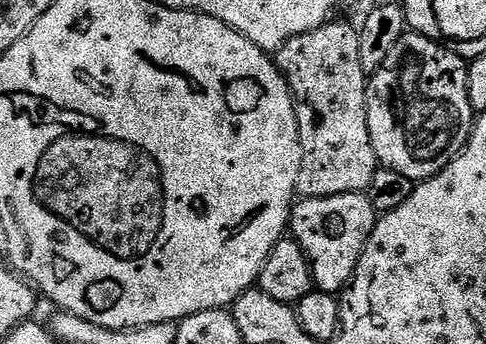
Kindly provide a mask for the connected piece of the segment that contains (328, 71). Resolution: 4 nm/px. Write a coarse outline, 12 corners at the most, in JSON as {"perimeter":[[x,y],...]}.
{"perimeter":[[360,30],[275,53],[297,107],[303,191],[368,192],[379,170]]}

